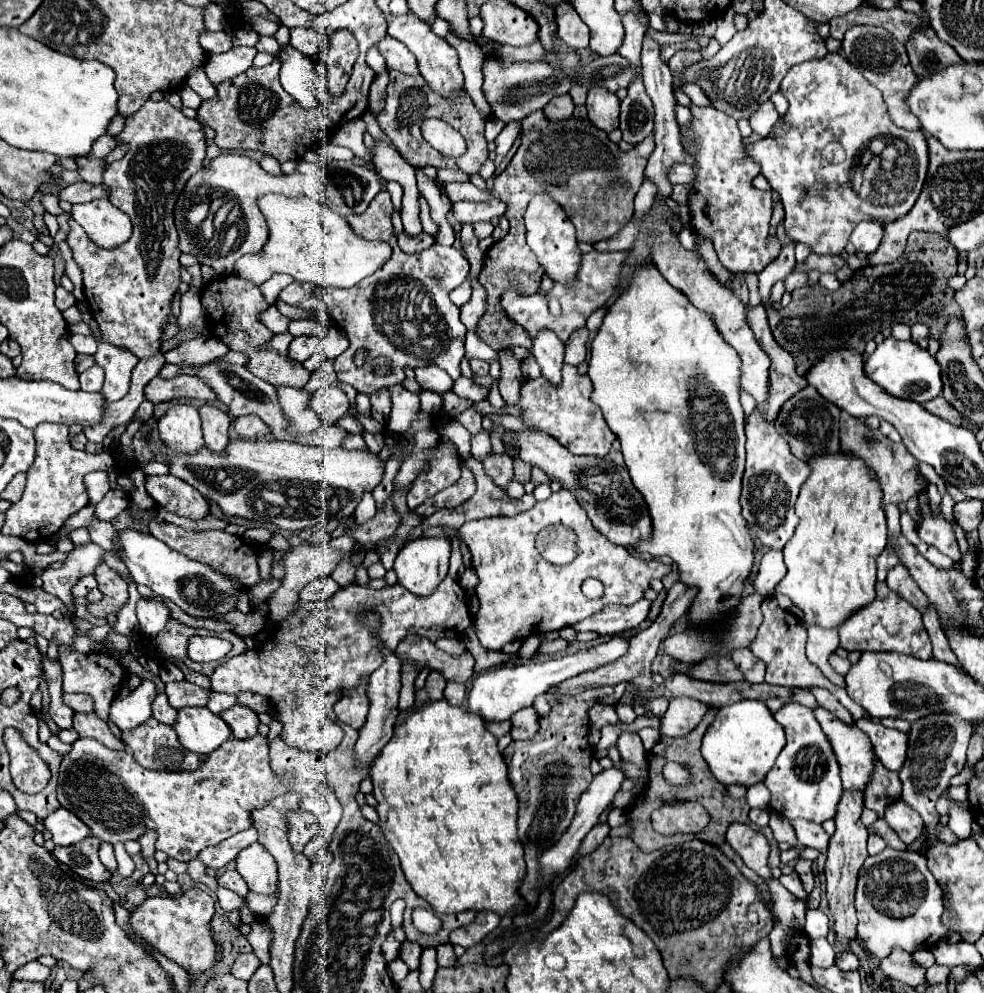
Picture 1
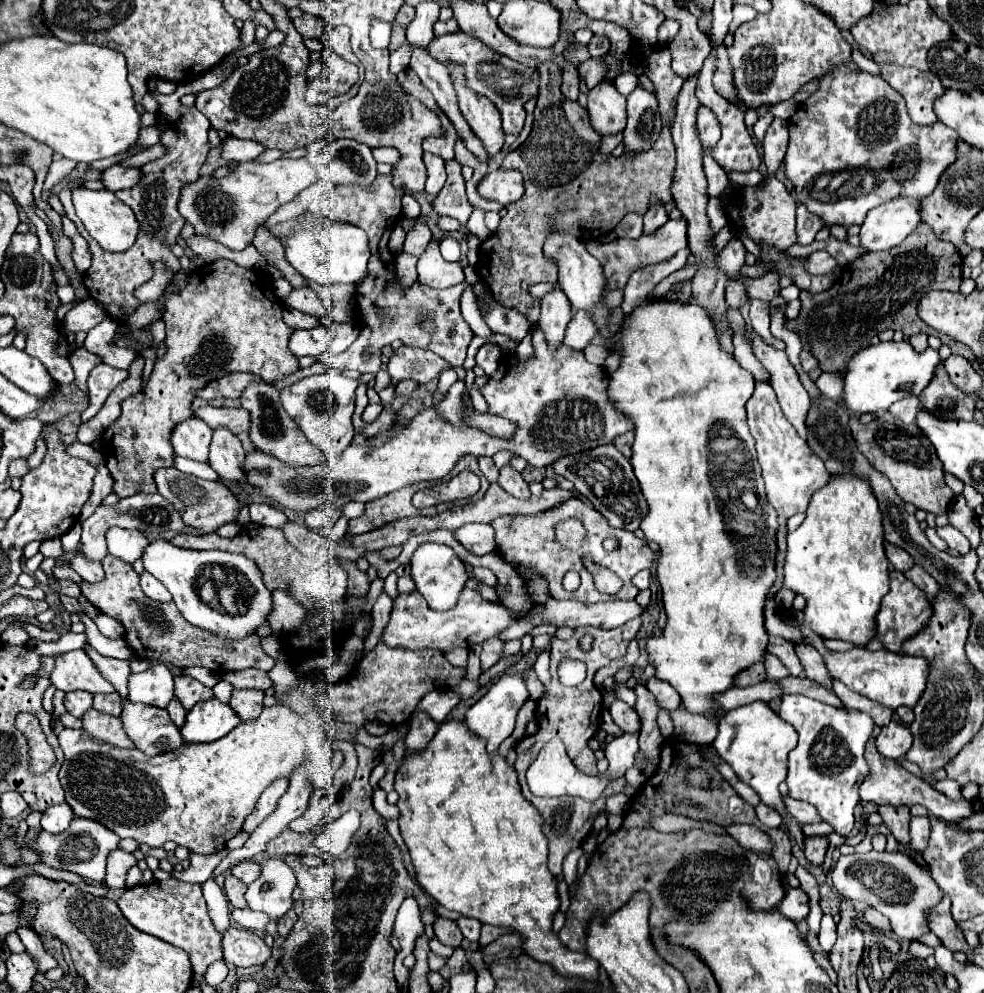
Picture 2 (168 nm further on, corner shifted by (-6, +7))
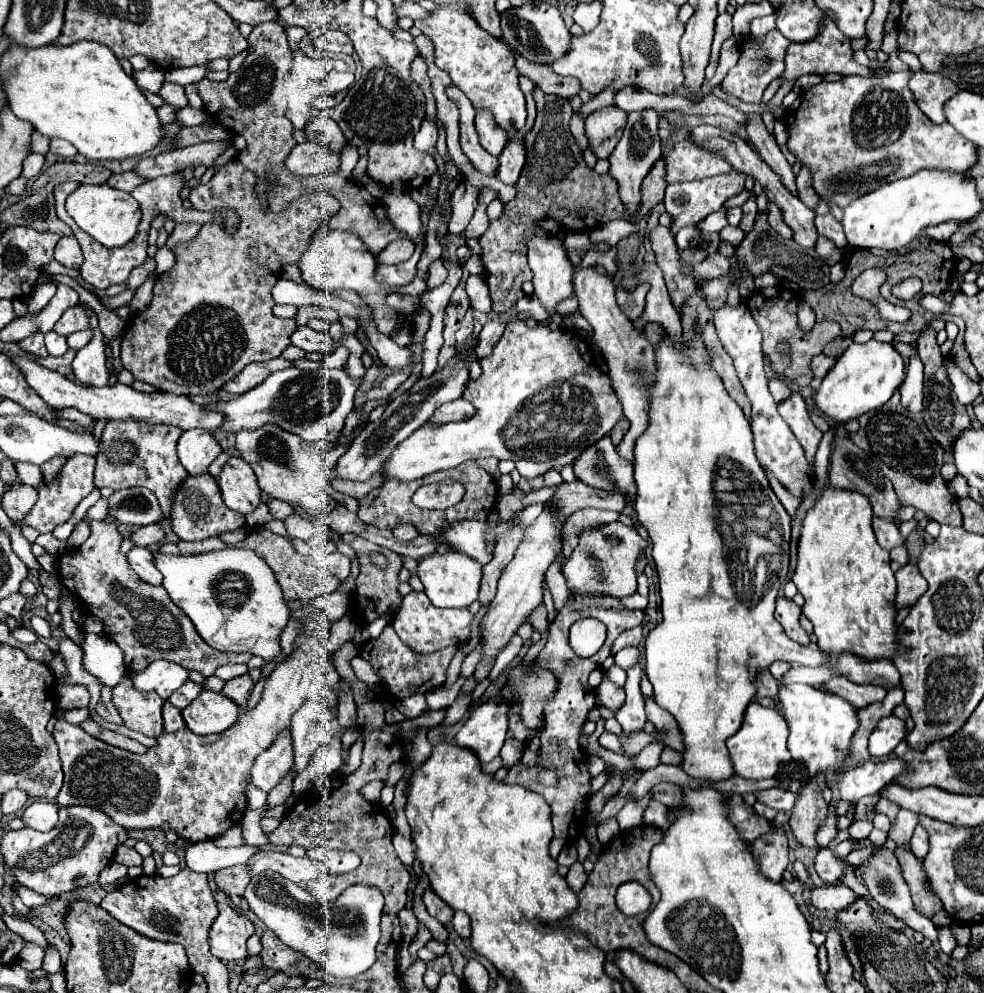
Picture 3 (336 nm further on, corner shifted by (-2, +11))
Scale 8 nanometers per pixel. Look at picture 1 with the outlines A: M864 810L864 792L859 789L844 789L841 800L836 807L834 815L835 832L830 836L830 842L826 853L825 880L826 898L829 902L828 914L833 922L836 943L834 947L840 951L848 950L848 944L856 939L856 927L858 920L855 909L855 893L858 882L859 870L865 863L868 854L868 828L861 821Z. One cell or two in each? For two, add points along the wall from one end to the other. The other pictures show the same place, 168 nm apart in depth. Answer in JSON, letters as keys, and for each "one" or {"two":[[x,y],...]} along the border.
{"A":"one"}

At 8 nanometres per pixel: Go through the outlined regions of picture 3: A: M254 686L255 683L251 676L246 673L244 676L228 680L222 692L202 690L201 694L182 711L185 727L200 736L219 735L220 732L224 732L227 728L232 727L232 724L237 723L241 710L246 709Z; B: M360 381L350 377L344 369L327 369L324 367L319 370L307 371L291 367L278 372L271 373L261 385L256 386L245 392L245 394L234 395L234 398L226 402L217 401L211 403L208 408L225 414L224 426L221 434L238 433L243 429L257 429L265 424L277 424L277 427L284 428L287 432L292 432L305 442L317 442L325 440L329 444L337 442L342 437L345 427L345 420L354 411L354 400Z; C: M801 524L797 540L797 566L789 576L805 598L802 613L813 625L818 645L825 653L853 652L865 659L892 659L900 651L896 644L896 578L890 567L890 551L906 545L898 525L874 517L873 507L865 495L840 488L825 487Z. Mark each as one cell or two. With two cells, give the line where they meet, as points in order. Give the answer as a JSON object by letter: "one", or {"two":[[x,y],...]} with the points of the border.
{"A":{"two":[[221,693],[224,693],[241,709]]},"B":"one","C":{"two":[[874,517],[871,524],[876,541],[889,551]]}}

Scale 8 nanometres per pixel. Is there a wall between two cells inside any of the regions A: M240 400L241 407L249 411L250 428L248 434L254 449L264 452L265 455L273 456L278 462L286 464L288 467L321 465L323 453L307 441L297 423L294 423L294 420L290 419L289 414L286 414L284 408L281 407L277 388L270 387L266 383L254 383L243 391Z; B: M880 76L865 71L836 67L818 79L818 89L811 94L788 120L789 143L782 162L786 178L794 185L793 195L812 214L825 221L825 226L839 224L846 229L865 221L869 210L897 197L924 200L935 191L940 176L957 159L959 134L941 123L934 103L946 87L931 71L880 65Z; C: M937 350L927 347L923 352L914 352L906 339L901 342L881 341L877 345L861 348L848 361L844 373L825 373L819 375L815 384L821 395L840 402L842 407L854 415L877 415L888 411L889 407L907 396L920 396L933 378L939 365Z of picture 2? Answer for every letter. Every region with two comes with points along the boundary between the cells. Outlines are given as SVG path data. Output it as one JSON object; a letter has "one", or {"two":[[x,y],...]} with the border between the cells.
{"A":"one","B":{"two":[[879,76],[901,94],[905,101],[908,115],[914,121],[927,125],[939,121]]},"C":{"two":[[842,373],[841,387],[840,401]]}}

